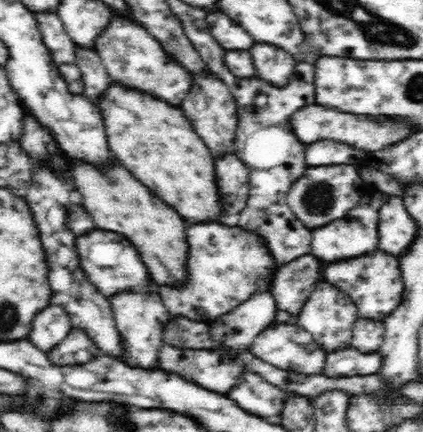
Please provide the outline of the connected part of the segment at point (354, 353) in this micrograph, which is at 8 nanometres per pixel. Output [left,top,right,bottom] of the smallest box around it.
[323,346,380,378]

